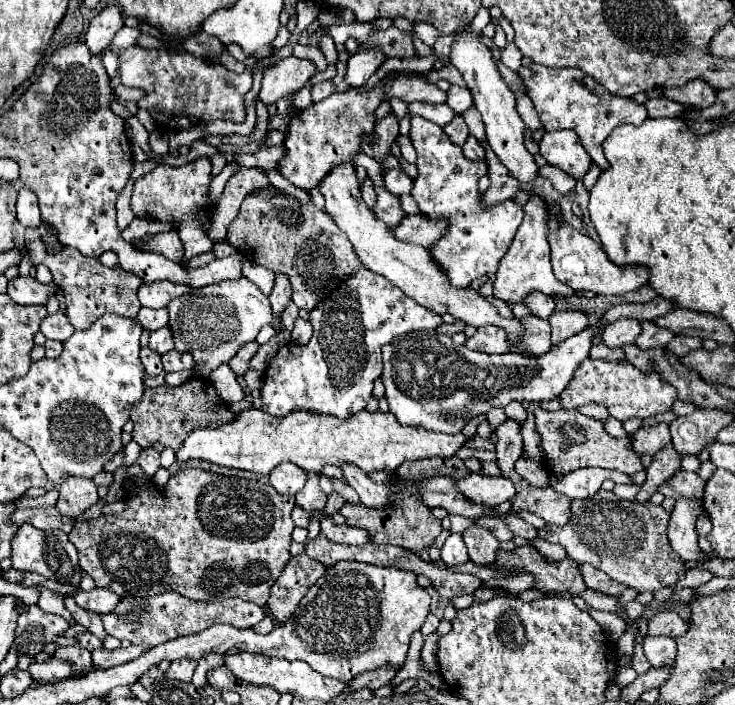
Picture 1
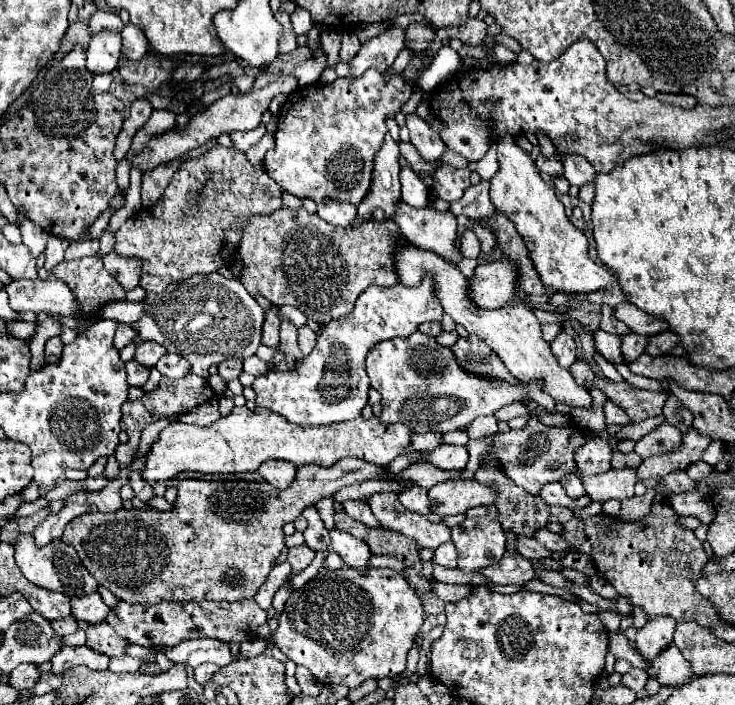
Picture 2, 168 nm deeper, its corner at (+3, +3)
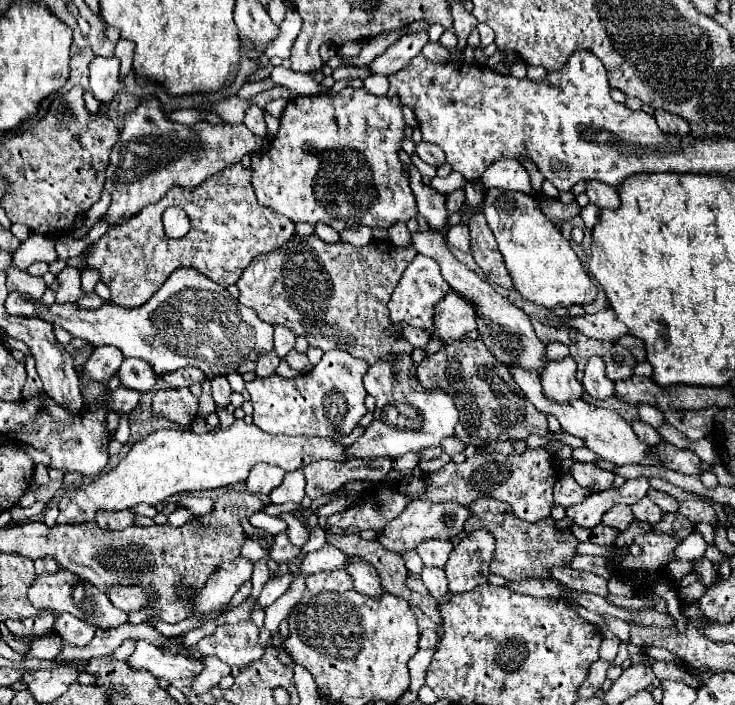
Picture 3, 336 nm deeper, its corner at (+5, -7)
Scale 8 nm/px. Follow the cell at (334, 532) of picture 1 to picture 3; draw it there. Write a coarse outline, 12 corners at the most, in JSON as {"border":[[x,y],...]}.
{"border":[[348,558],[354,590],[380,596],[380,576],[364,558]]}

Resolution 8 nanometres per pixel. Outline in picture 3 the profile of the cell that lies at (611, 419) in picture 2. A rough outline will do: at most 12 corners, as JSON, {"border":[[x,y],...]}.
{"border":[[632,420],[634,434],[644,444],[654,446],[662,440],[650,424]]}

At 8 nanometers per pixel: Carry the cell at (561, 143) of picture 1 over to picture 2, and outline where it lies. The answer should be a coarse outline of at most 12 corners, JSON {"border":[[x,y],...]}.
{"border":[[560,156],[564,176],[582,188],[594,182],[596,170],[586,158]]}

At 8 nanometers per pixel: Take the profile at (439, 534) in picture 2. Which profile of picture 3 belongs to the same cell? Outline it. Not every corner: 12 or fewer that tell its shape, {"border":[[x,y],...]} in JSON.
{"border":[[424,540],[418,550],[424,566],[446,564],[450,540]]}

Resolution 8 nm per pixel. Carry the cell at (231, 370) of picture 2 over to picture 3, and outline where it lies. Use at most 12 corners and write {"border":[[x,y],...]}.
{"border":[[226,376],[212,378],[212,396],[216,406],[226,408],[230,388]]}

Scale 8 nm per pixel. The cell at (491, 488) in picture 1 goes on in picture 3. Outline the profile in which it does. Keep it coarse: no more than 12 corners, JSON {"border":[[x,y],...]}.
{"border":[[412,500],[384,528],[392,552],[452,538],[472,516],[456,502]]}

